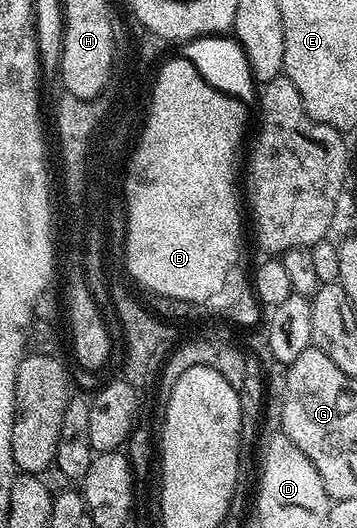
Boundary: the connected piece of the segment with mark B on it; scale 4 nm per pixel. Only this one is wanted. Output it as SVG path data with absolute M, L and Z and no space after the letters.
M177 57L177 59L165 58L159 64L160 72L156 75L156 84L150 90L150 98L154 100L155 106L152 111L151 123L148 124L147 134L144 135L143 146L136 155L136 167L132 167L132 271L154 287L157 291L164 291L172 295L184 296L189 299L204 299L212 295L212 292L219 291L221 283L228 275L228 268L235 263L241 262L240 255L240 211L242 215L242 203L236 200L236 154L240 151L240 138L244 135L244 126L248 123L248 111L241 100L233 95L222 93L214 89L194 69L189 59Z

